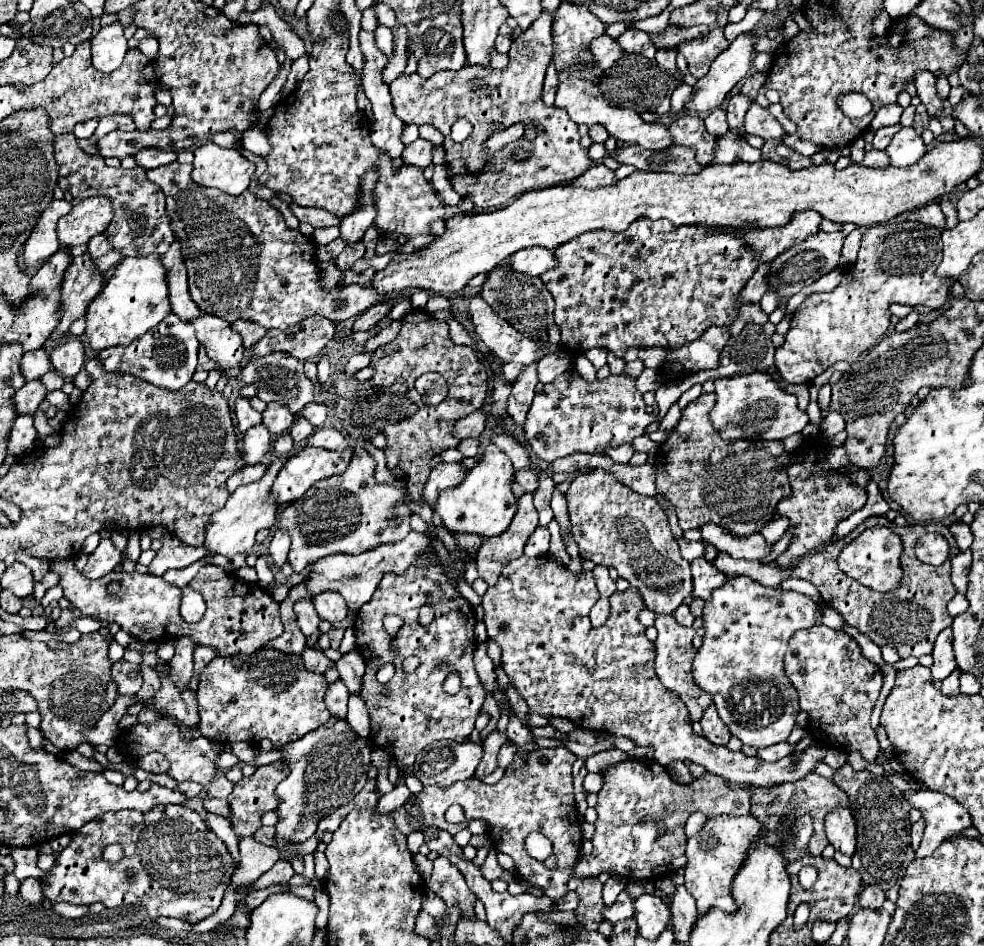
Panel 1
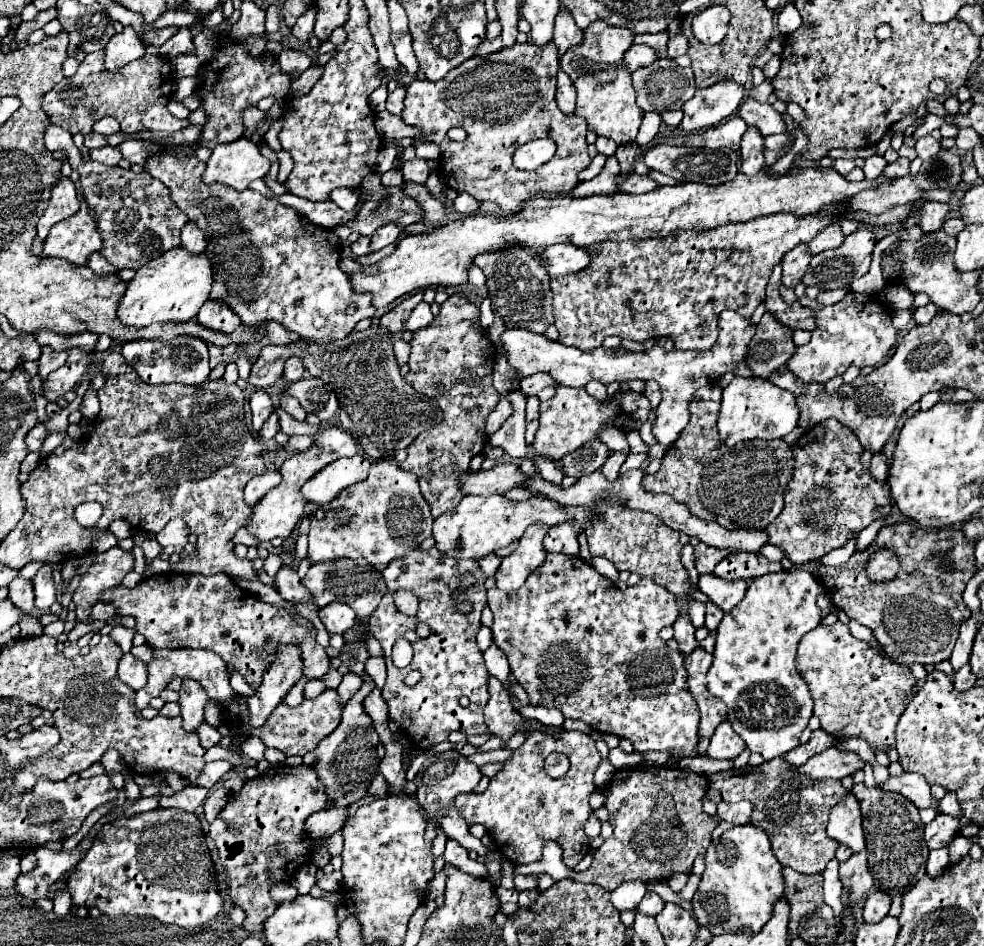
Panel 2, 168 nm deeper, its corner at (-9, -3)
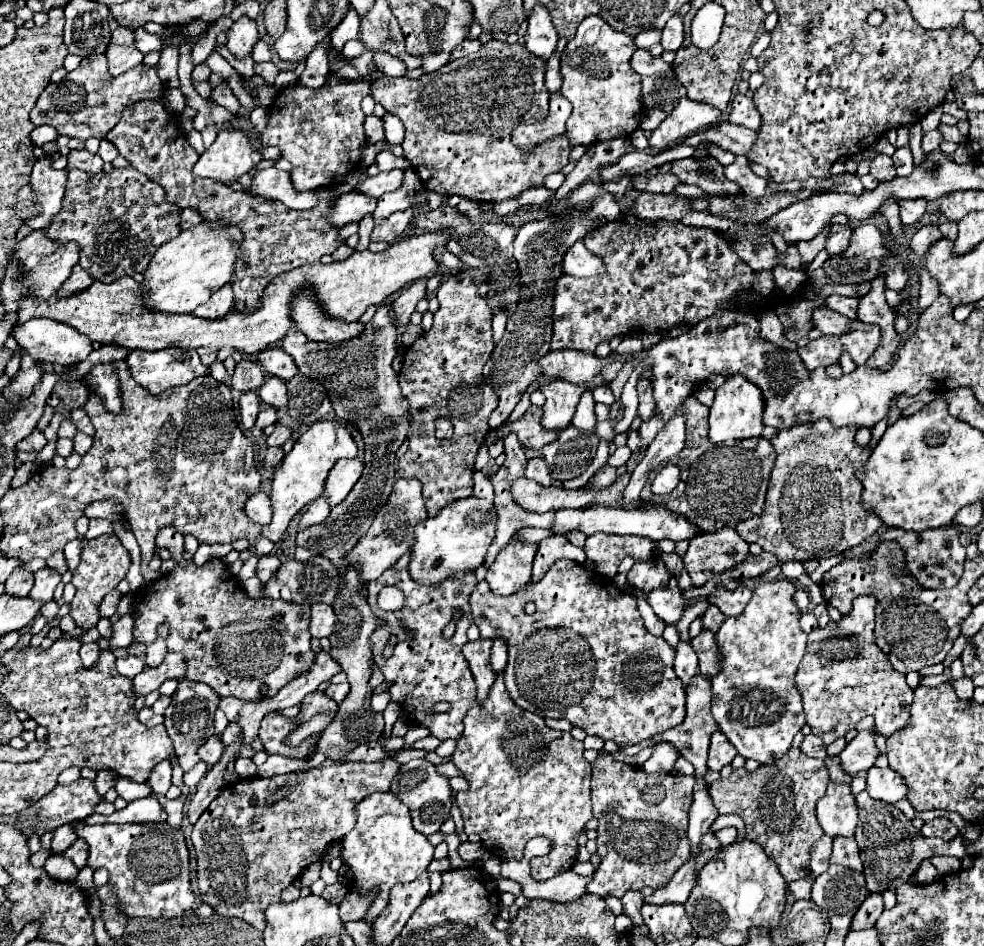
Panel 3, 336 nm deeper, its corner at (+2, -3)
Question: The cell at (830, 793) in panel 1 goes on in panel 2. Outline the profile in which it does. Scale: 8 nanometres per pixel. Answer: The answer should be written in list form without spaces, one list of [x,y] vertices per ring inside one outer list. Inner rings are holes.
[[[774,758],[758,768],[744,766],[710,774],[708,782],[710,788],[722,794],[724,802],[750,800],[754,804],[750,822],[766,830],[772,842],[774,856],[782,866],[790,866],[802,874],[804,872],[816,874],[822,872],[826,864],[834,858],[836,848],[840,844],[830,836],[826,836],[828,814],[836,802],[844,800],[850,794],[846,788],[842,788],[840,780],[812,782],[810,778],[800,778],[798,774],[792,774],[792,768],[788,768],[788,774],[780,772],[776,776],[776,758]]]

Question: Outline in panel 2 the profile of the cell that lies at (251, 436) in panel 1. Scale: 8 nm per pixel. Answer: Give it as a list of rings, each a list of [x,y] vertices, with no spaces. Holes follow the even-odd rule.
[[[272,412],[272,414],[268,416],[268,420],[264,422],[264,426],[262,426],[262,430],[260,430],[260,436],[262,436],[264,440],[270,440],[270,438],[274,438],[274,436],[278,434],[278,430],[280,430],[280,426],[278,426],[278,416]]]

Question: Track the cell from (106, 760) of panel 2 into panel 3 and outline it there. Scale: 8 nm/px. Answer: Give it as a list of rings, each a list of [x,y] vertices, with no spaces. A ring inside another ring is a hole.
[[[101,770],[101,772],[97,772],[97,780],[95,780],[97,794],[103,798],[103,796],[107,794],[107,790],[115,786],[117,778],[119,778],[119,776],[117,776],[117,774],[113,774],[111,770]]]

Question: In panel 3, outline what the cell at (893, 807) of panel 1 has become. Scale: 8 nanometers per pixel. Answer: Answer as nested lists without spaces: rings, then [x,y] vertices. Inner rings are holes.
[[[861,792],[855,796],[859,806],[859,824],[855,830],[855,838],[861,850],[863,860],[863,874],[867,878],[869,892],[883,892],[883,890],[895,890],[903,882],[911,878],[911,874],[917,870],[917,866],[931,856],[955,856],[965,858],[965,842],[963,838],[955,838],[953,842],[943,842],[941,838],[925,838],[921,836],[911,820],[899,812],[893,804],[873,800],[867,792]]]

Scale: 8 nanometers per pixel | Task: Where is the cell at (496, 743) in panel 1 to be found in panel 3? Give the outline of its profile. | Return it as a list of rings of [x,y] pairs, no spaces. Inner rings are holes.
[[[479,638],[479,640],[467,642],[463,646],[463,654],[465,654],[465,658],[471,666],[473,678],[477,682],[477,700],[489,696],[489,686],[493,684],[493,678],[495,678],[495,672],[489,662],[491,646],[493,646],[493,640],[489,640],[489,638]]]

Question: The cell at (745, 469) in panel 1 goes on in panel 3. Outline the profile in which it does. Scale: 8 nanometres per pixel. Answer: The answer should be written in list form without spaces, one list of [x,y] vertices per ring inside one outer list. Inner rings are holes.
[[[695,396],[685,402],[687,412],[687,442],[681,454],[669,462],[681,468],[681,482],[670,494],[655,496],[650,489],[642,490],[641,499],[653,504],[665,504],[671,512],[693,518],[703,532],[715,532],[719,528],[735,528],[741,520],[759,514],[765,506],[765,492],[769,474],[775,464],[773,444],[765,438],[735,440],[733,446],[713,444],[707,436],[709,408],[703,406]]]

